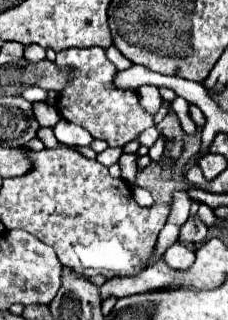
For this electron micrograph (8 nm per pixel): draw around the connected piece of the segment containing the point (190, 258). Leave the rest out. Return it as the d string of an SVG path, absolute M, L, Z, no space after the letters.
M174 243L172 247L168 247L168 251L164 253L164 259L166 263L170 263L170 267L176 267L176 269L188 269L195 261L195 252L182 245L182 243Z

